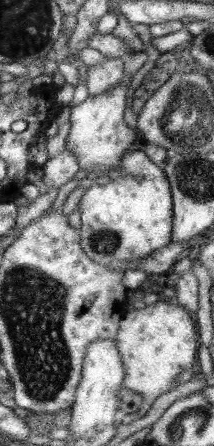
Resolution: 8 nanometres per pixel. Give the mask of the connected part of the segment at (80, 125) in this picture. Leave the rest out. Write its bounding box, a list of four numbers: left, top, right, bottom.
[66,74,141,170]

